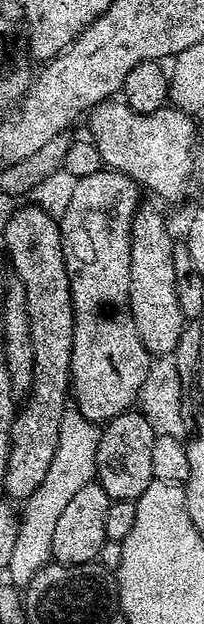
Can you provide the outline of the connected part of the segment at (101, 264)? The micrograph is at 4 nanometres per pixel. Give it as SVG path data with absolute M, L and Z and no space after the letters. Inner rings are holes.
M103 169L92 173L88 177L80 179L75 187L69 188L68 195L70 200L66 203L66 208L60 214L60 226L62 229L62 252L64 261L68 269L70 278L70 296L74 307L74 336L72 337L72 365L70 366L70 378L72 380L72 403L73 406L87 419L99 425L105 425L110 420L122 415L125 411L131 410L138 402L138 394L144 379L148 377L149 369L152 364L152 356L137 333L136 321L130 311L129 301L129 251L130 251L130 230L132 229L133 215L137 213L140 204L140 188L137 183L133 183L127 175L119 171Z

